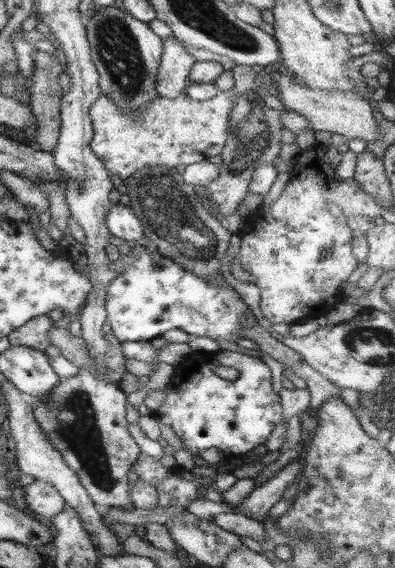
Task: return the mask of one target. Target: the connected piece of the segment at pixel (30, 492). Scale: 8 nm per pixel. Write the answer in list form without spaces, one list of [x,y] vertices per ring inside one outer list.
[[[36,480],[24,487],[26,503],[31,511],[51,519],[65,509],[66,500],[54,485]]]

